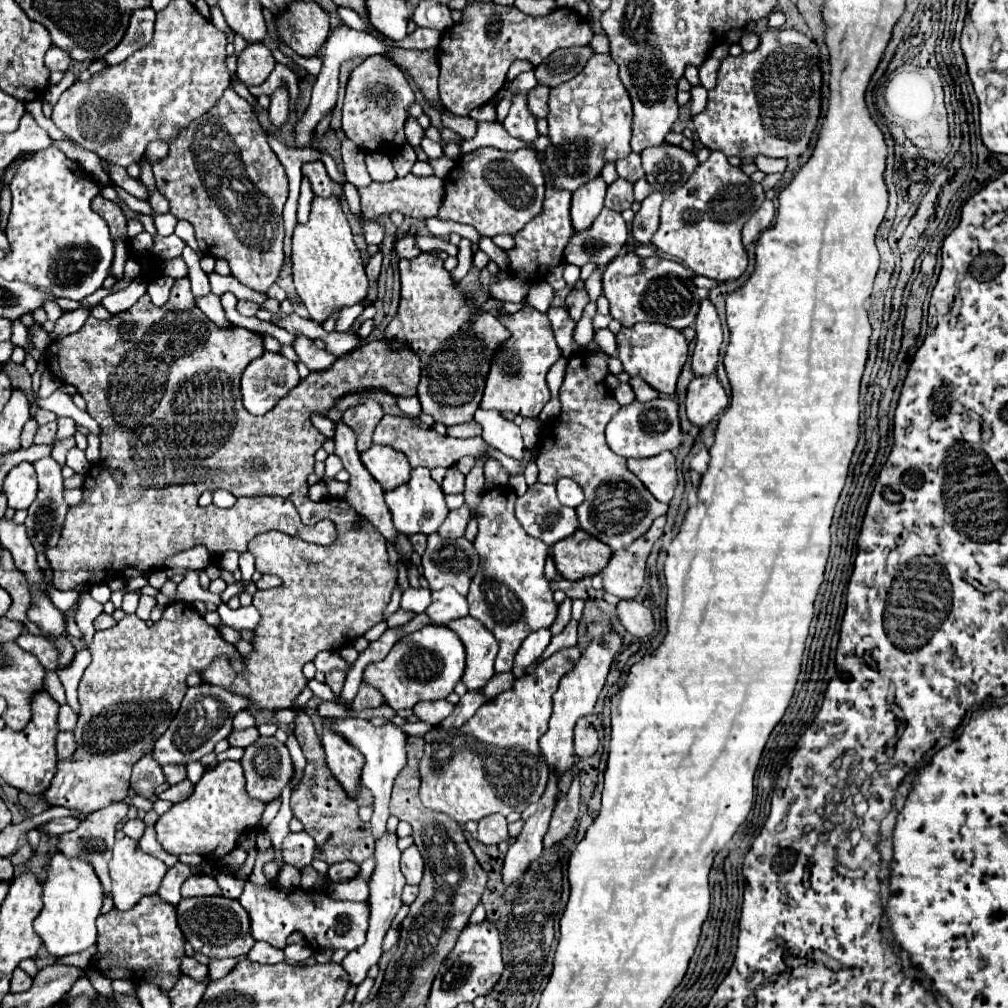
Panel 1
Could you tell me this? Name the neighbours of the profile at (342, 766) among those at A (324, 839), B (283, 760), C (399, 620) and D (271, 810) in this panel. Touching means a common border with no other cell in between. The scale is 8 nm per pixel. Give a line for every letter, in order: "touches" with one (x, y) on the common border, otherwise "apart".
A: touches (332, 772)
B: apart
C: apart
D: apart

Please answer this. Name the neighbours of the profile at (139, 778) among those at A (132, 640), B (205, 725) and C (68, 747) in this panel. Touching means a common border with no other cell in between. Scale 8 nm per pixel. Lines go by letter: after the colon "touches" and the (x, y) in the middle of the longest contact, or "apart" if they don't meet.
A: touches (133, 765)
B: touches (156, 759)
C: apart

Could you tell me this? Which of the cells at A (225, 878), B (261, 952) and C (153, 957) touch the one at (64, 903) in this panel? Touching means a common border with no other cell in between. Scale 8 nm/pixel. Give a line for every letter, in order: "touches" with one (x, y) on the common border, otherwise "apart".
A: apart
B: apart
C: touches (97, 929)

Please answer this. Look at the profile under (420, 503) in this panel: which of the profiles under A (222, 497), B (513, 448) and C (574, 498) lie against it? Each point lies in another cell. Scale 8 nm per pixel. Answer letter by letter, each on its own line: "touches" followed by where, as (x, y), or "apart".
A: apart
B: apart
C: apart

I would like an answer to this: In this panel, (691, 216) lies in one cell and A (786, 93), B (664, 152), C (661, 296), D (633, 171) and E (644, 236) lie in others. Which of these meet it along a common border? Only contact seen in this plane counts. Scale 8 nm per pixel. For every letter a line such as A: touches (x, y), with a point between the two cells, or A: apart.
A: touches (721, 151)
B: touches (684, 183)
C: touches (677, 261)
D: apart
E: touches (659, 220)

